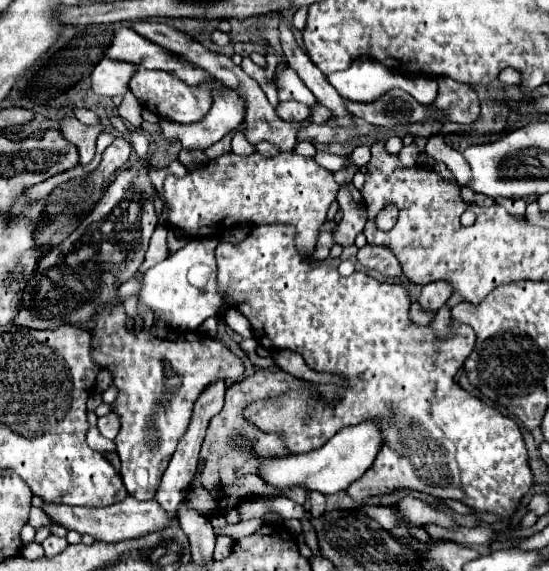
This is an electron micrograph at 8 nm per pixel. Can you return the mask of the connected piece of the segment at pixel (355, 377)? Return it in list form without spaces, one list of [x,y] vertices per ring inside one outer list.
[[[287,225],[253,227],[249,237],[239,245],[219,241],[215,259],[217,289],[229,307],[235,307],[247,317],[257,343],[261,343],[263,335],[271,341],[273,351],[295,351],[311,369],[341,373],[349,379],[337,403],[315,401],[307,393],[293,391],[275,401],[251,403],[245,409],[247,421],[253,421],[263,431],[283,433],[293,453],[307,453],[321,447],[337,429],[355,425],[365,417],[375,417],[383,423],[383,447],[371,469],[349,485],[347,493],[355,501],[409,487],[443,499],[459,499],[469,507],[491,511],[501,517],[509,517],[517,511],[521,499],[533,485],[521,429],[513,419],[463,391],[453,381],[475,345],[475,333],[469,325],[455,323],[453,337],[449,337],[449,341],[437,341],[429,327],[411,325],[407,315],[411,299],[403,285],[377,281],[361,271],[341,277],[333,265],[309,265],[293,247],[293,229]]]

